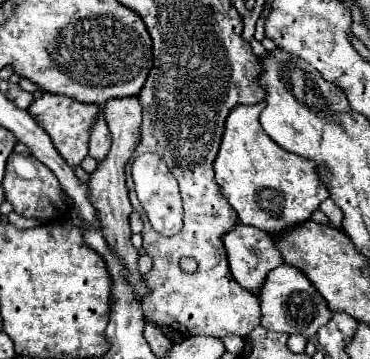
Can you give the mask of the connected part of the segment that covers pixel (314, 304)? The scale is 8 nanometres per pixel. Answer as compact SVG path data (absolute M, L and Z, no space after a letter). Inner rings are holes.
M279 265L273 269L267 279L265 287L261 287L261 325L269 331L281 331L281 333L299 333L303 337L313 337L321 325L325 325L333 313L327 307L327 301L319 295L319 291L313 287L313 283L305 277L303 271L299 271L293 265Z

